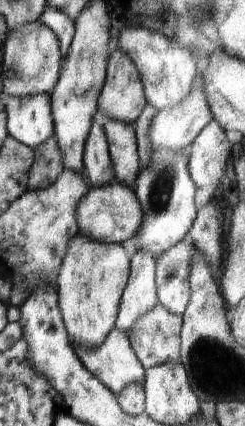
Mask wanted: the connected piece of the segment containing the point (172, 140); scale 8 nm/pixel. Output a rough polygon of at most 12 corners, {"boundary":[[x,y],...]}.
{"boundary":[[202,87],[154,115],[152,147],[187,152],[213,119]]}

